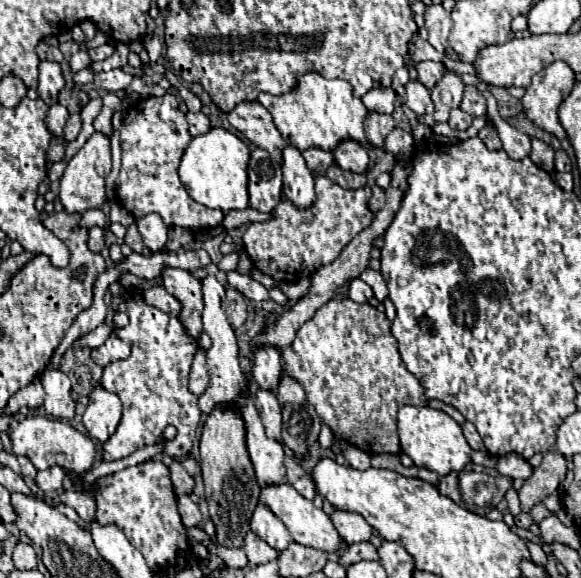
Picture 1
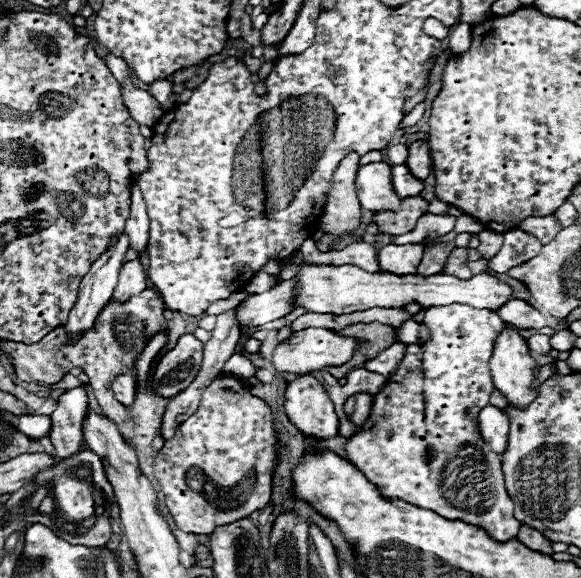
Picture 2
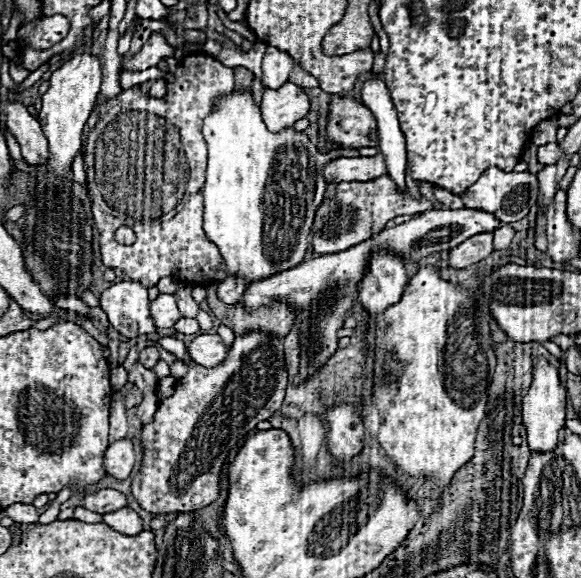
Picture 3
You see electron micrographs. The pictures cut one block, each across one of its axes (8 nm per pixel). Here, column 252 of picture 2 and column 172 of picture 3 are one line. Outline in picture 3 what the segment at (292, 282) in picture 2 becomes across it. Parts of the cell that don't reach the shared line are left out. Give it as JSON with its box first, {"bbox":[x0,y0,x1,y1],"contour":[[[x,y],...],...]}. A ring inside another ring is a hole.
{"bbox":[150,294,182,328],"contour":[[[160,294],[150,308],[152,308],[152,318],[156,328],[172,328],[182,318],[172,294]]]}

